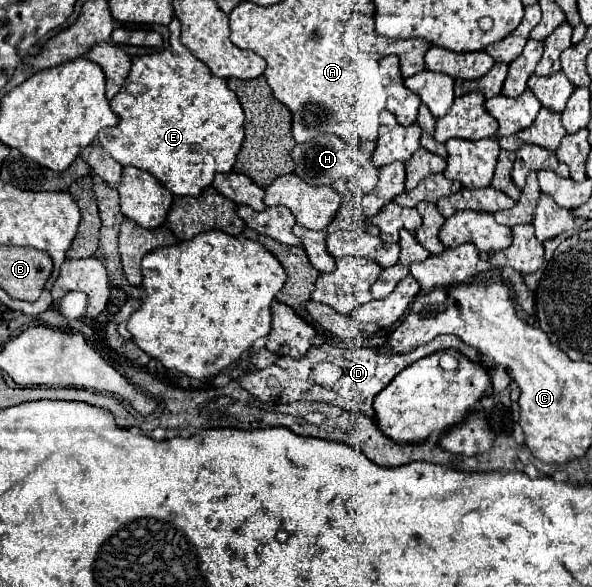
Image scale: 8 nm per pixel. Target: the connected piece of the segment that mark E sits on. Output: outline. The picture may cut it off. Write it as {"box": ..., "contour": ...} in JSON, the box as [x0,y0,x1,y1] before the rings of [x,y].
{"box":[98,17,244,197],"contour":[[[174,17],[172,23],[168,25],[168,29],[170,29],[170,47],[168,47],[164,53],[140,55],[140,57],[134,57],[134,59],[132,59],[132,69],[130,69],[130,73],[128,73],[128,77],[126,77],[122,89],[120,89],[120,91],[116,93],[116,97],[110,101],[110,107],[112,107],[112,111],[120,117],[120,123],[118,123],[116,127],[112,127],[112,129],[102,129],[100,135],[98,135],[98,141],[100,141],[100,145],[106,147],[106,151],[108,151],[118,163],[122,163],[124,167],[126,167],[126,165],[132,165],[132,167],[138,167],[138,169],[146,169],[146,171],[152,173],[162,185],[166,185],[166,189],[170,189],[174,195],[192,195],[192,197],[194,197],[194,195],[202,193],[202,189],[206,189],[206,187],[212,183],[212,179],[214,179],[216,173],[230,173],[230,171],[232,171],[234,161],[236,161],[236,155],[238,155],[238,149],[240,149],[240,145],[242,145],[242,141],[244,141],[244,111],[242,111],[242,107],[240,107],[240,101],[238,101],[236,93],[228,89],[226,79],[220,79],[220,77],[216,77],[216,75],[212,75],[212,71],[208,69],[208,65],[204,65],[188,47],[184,47],[184,45],[180,43],[180,21],[178,21],[176,17]]]}

